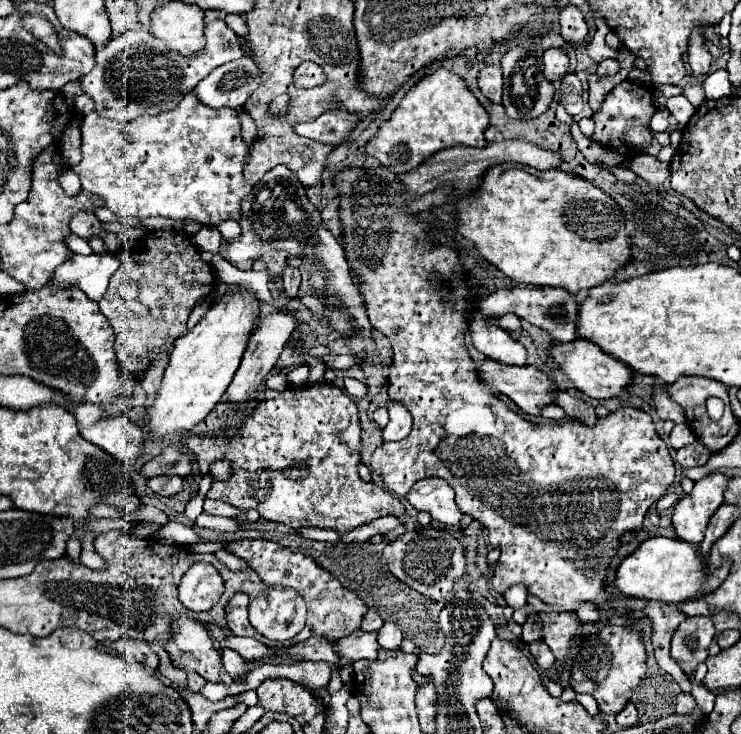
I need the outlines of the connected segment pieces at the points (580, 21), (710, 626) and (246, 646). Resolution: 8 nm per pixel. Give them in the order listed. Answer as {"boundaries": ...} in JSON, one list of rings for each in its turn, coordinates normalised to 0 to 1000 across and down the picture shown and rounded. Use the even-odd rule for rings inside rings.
{"boundaries":[[[[764,10],[756,18],[756,45],[769,61],[780,61],[794,50],[794,34],[777,10]]],[[[955,838],[926,841],[915,860],[910,860],[904,892],[931,922],[945,903],[955,895],[955,879],[966,865],[964,849]]],[[[310,868],[300,876],[308,884],[316,884],[318,890],[324,890],[329,898],[354,898],[354,895],[370,895],[375,887],[354,879],[351,873],[340,871],[340,868]]]]}

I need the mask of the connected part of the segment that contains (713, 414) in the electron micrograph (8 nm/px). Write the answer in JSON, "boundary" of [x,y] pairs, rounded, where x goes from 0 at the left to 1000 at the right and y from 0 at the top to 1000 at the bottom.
{"boundary":[[[958,541],[958,544],[953,546],[953,557],[957,568],[962,574],[969,574],[976,565],[977,549],[974,549],[972,544],[966,544],[966,541]]]}

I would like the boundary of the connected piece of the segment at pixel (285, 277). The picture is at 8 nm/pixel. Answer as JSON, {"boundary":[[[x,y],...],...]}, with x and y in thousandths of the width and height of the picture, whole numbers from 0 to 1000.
{"boundary":[[[383,364],[381,372],[381,386],[383,386],[383,399],[389,405],[402,405],[405,396],[405,369],[399,364]]]}

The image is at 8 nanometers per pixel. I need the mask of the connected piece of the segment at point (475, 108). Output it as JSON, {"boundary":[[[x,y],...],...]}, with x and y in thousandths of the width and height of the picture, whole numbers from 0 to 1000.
{"boundary":[[[591,94],[583,102],[575,102],[572,108],[567,108],[551,127],[548,132],[540,138],[540,143],[534,146],[534,151],[529,154],[529,159],[524,165],[518,165],[510,176],[510,181],[497,192],[494,206],[499,211],[505,211],[518,228],[524,228],[529,236],[543,238],[545,233],[556,233],[559,228],[564,228],[572,217],[578,217],[580,211],[586,211],[588,206],[607,200],[613,195],[623,195],[632,200],[656,200],[656,189],[653,189],[653,178],[659,173],[659,151],[645,140],[645,135],[640,132],[640,127],[629,119],[626,108],[605,94]]]}

